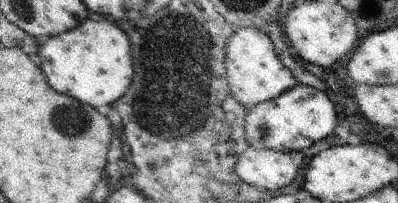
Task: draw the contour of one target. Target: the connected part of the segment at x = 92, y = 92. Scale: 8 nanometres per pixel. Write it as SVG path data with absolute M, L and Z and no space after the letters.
M87 17L75 29L43 40L37 55L41 59L40 68L55 91L73 95L95 108L111 105L123 97L135 75L129 37L109 18L95 21Z

